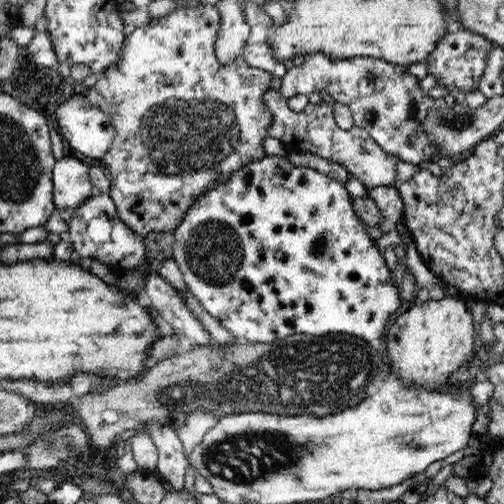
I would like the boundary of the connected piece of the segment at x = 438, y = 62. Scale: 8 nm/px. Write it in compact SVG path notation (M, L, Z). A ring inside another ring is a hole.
M468 30L448 31L447 35L437 42L437 48L424 61L428 65L428 74L436 78L438 86L455 86L451 92L461 90L467 93L479 90L480 78L486 70L488 52L490 46L482 35Z

